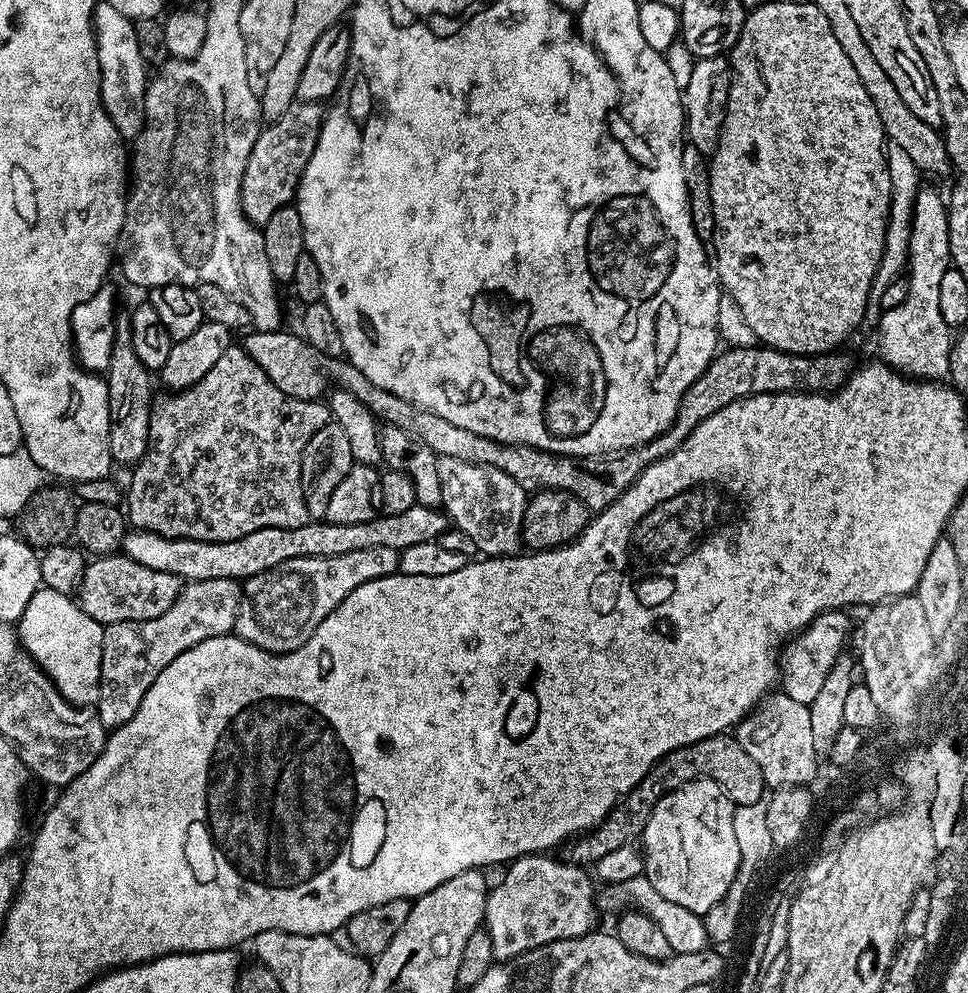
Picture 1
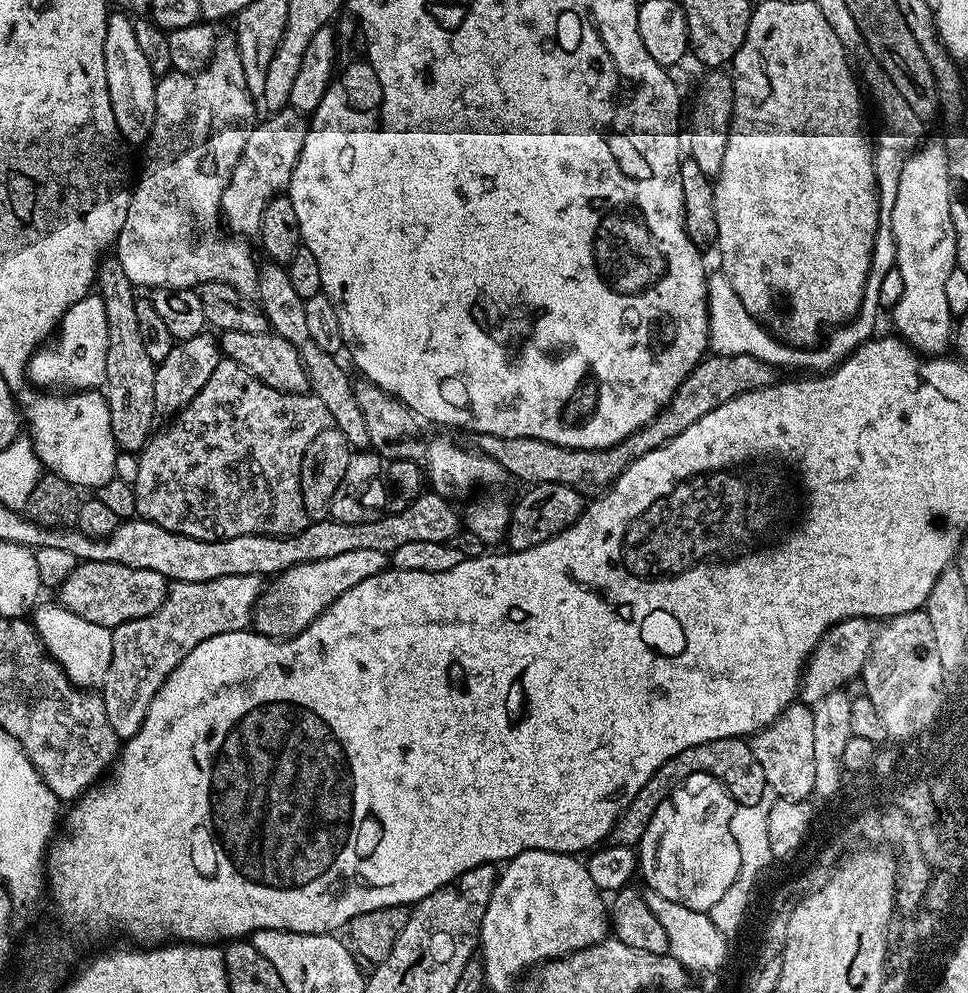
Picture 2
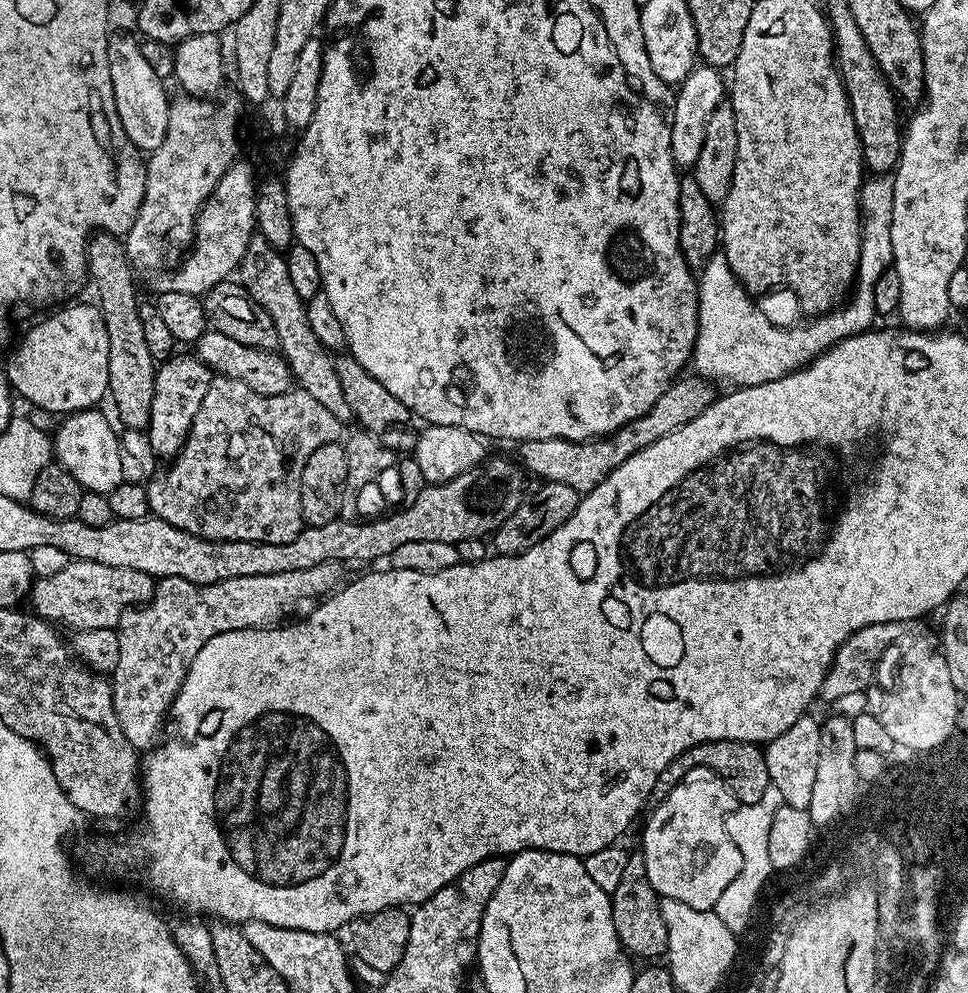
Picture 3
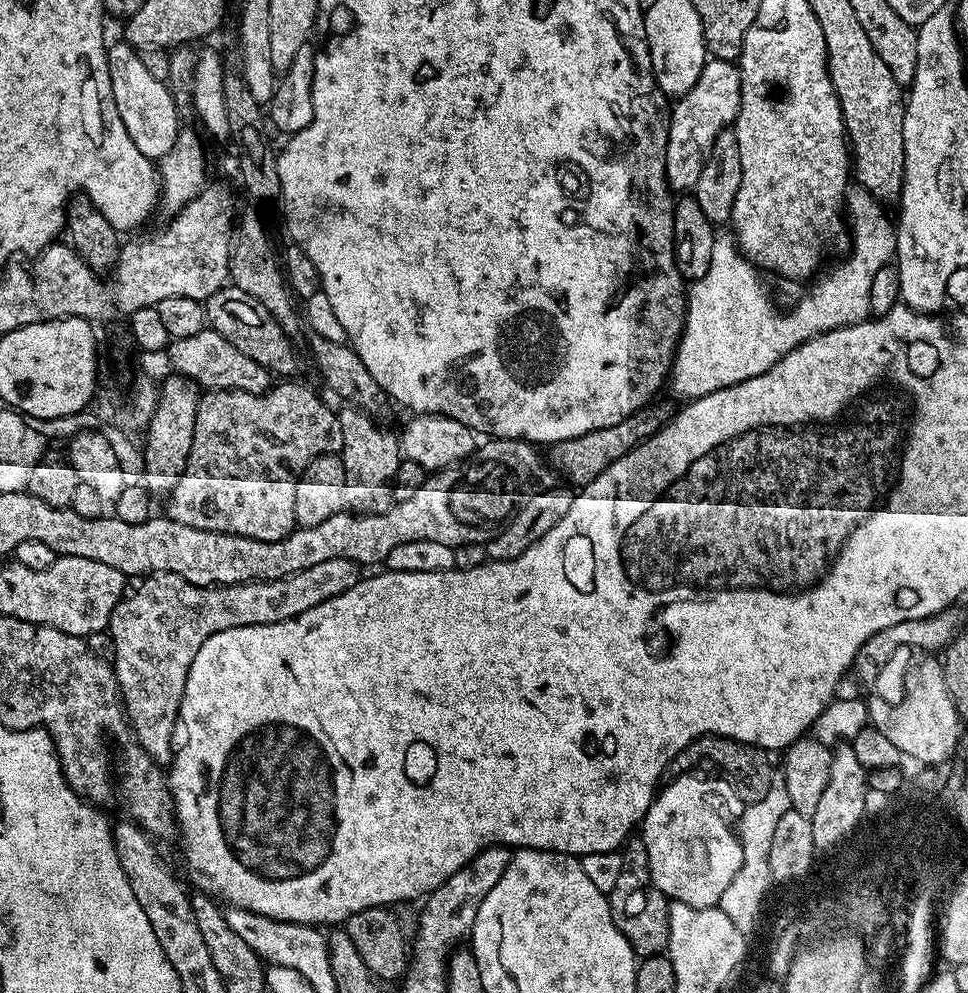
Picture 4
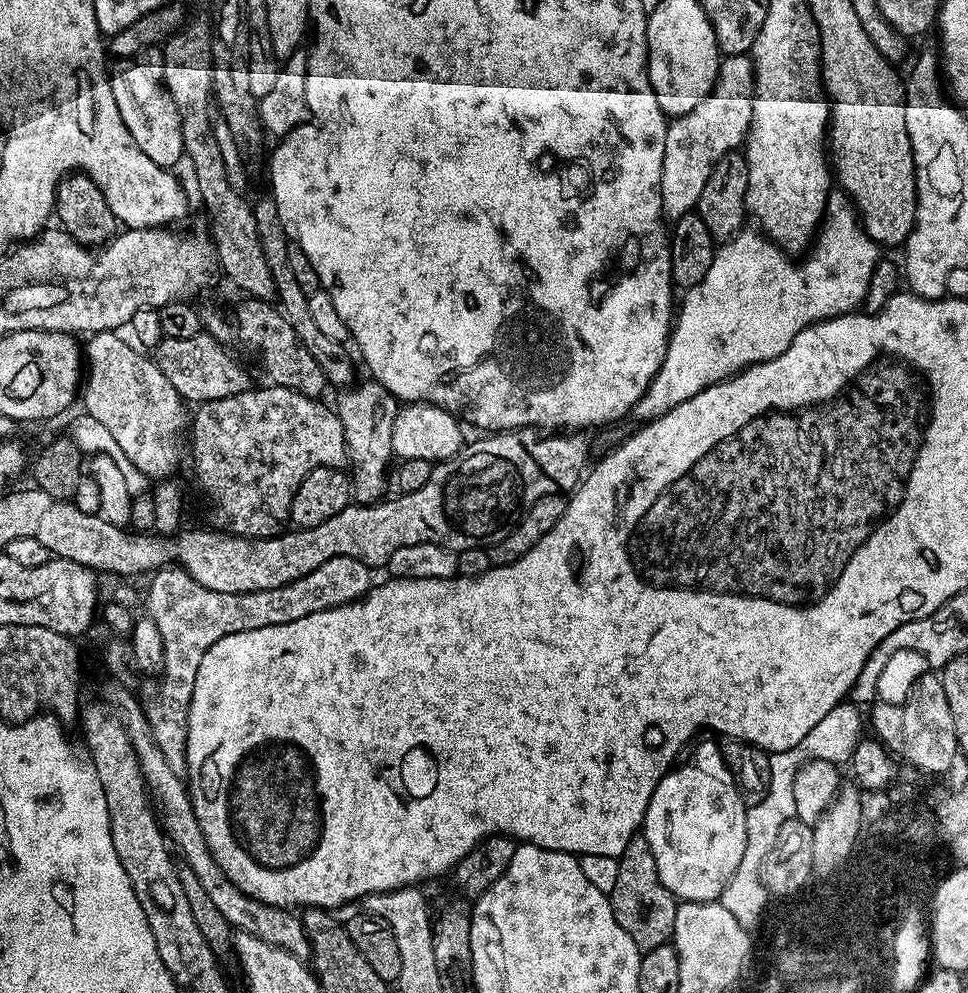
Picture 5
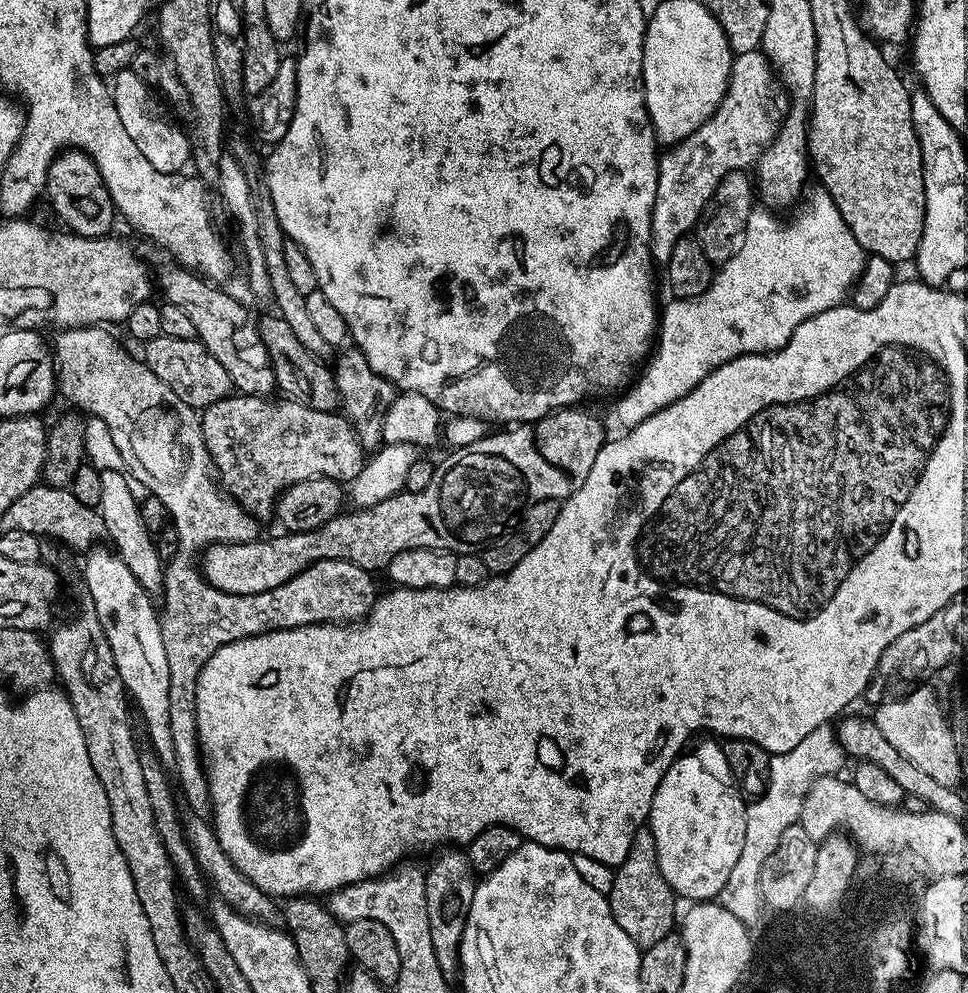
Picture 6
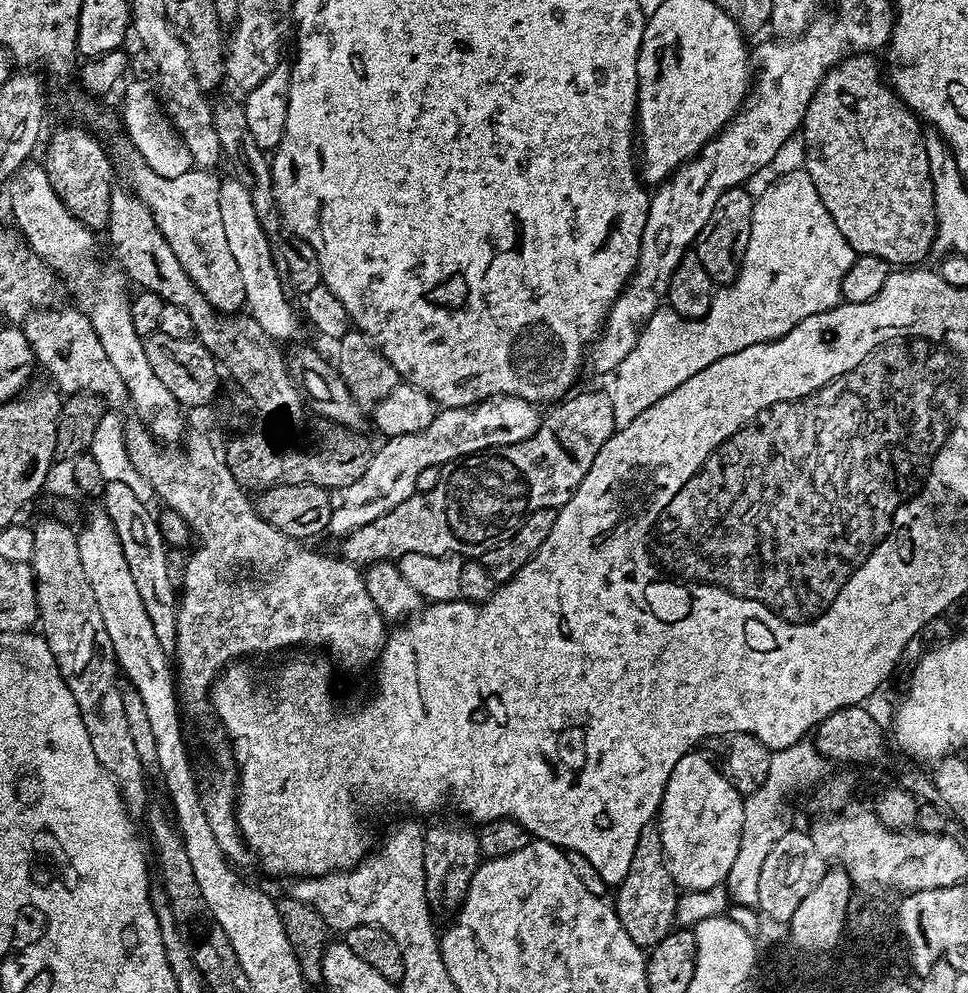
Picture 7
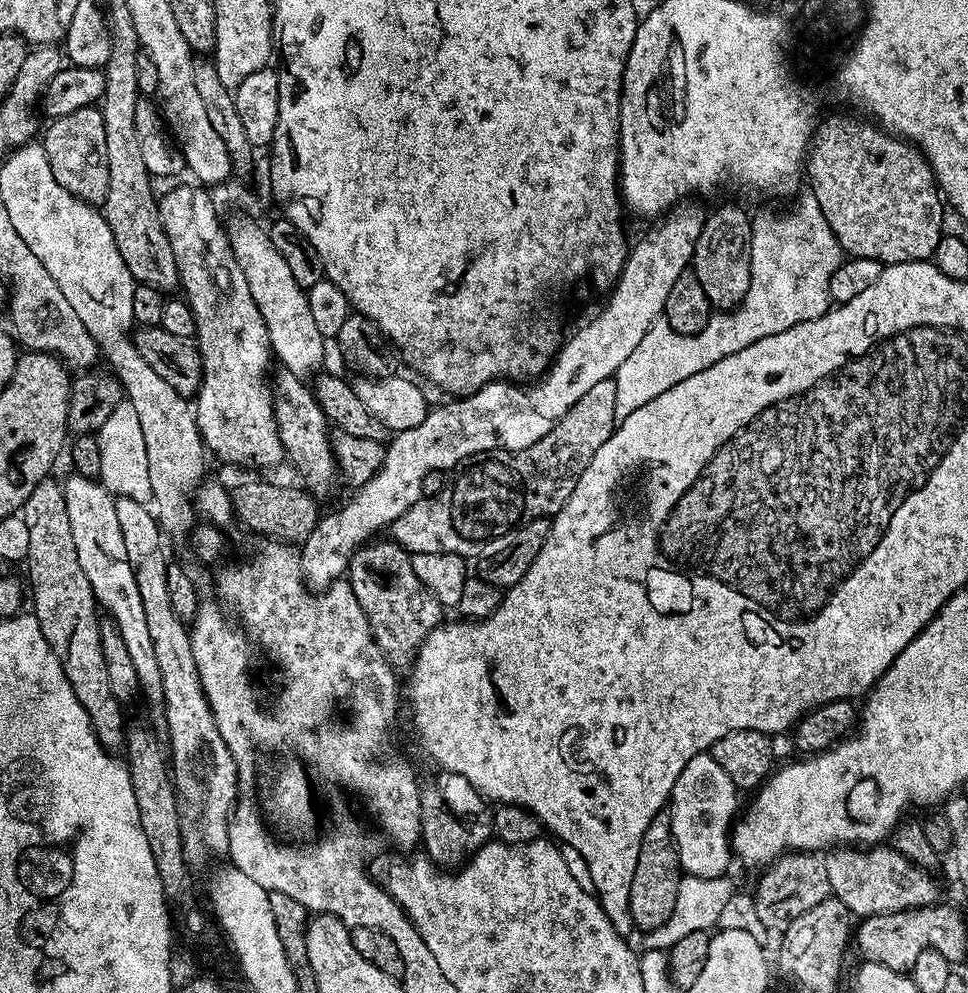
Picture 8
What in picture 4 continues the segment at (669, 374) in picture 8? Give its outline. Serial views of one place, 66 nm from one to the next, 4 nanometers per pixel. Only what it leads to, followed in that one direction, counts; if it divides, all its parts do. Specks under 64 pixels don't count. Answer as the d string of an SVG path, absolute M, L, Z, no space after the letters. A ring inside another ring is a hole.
M859 186L849 187L846 193L846 216L850 221L851 232L853 228L852 253L841 264L834 265L825 276L817 275L807 285L809 288L805 290L804 297L789 312L779 312L776 309L776 304L772 301L767 286L764 285L765 277L761 269L751 264L745 256L741 256L735 235L717 235L714 251L710 254L706 278L691 281L686 292L684 332L677 343L676 357L672 359L670 373L670 388L672 384L673 394L681 396L681 401L691 402L726 386L758 378L758 374L766 374L770 366L777 364L786 354L790 354L810 338L823 332L838 330L842 326L861 324L863 320L869 319L870 285L874 274L878 274L882 266L893 263L896 254L894 224L890 216L888 220L884 208L885 205L877 200L874 194L870 194L870 190Z

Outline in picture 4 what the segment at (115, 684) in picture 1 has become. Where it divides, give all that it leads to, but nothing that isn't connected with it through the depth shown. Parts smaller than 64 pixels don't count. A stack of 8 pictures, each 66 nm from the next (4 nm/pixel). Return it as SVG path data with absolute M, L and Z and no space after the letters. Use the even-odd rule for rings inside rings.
M330 558L330 562L318 562L318 566L310 566L310 570L302 570L285 580L261 580L251 584L230 584L210 588L191 584L186 582L186 578L169 572L154 572L151 576L143 577L139 581L140 589L133 596L132 593L125 595L124 599L116 603L106 631L112 637L111 655L116 655L114 667L116 681L120 687L120 699L124 702L124 711L128 713L132 733L138 738L146 754L150 754L150 758L161 766L171 765L172 735L180 713L182 694L186 690L186 678L190 674L194 654L202 650L202 642L206 642L210 634L218 634L222 630L238 626L273 624L289 620L350 590L350 586L357 584L360 579L361 565L346 558Z

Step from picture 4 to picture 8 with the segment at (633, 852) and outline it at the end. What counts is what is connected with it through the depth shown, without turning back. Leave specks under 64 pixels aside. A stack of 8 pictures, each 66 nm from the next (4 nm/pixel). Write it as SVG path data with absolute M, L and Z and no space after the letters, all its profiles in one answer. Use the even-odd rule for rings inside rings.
M665 810L646 826L646 834L642 834L642 843L638 850L638 866L634 866L634 882L630 882L630 906L632 923L637 929L652 932L660 928L676 912L676 899L680 896L680 876L682 869L676 853L676 845L672 843L672 813Z

